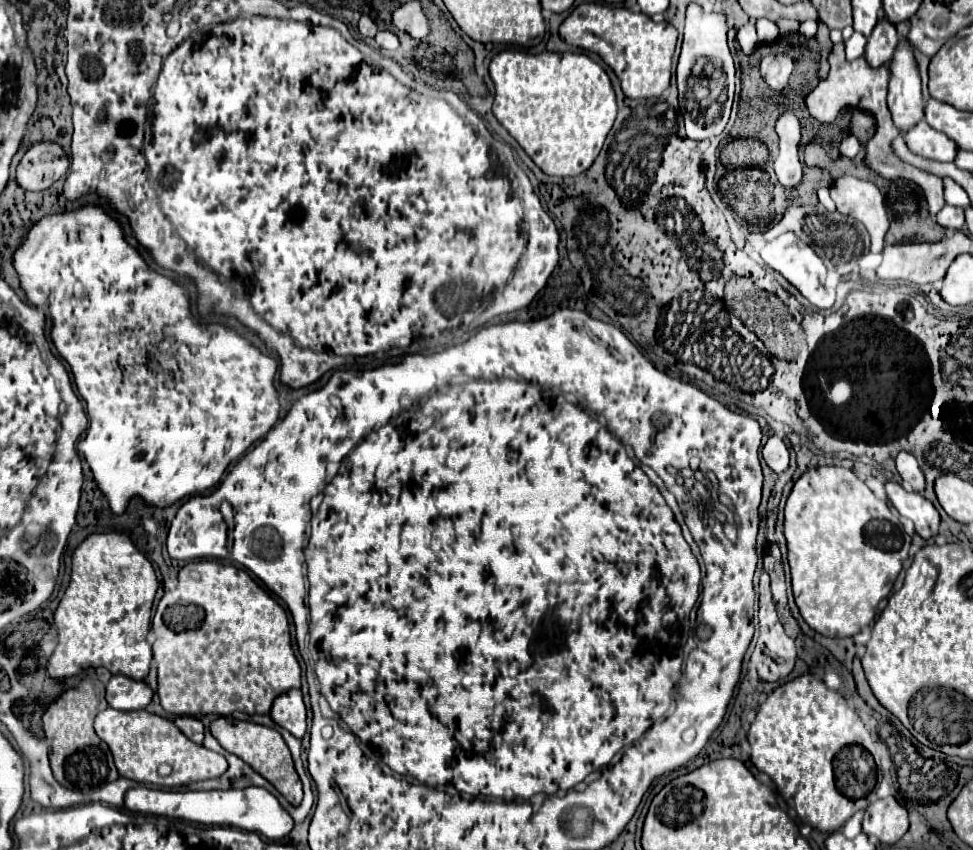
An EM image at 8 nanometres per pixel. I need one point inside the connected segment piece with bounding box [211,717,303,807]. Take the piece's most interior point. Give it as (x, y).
(263, 748)

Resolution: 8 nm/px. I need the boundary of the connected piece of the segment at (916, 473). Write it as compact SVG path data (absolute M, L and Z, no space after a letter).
M901 451L897 455L897 471L905 481L909 481L913 485L915 491L921 491L925 487L925 477L923 477L923 473L921 473L921 469L911 453Z

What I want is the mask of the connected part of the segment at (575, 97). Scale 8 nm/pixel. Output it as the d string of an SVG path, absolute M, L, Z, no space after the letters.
M503 49L491 59L489 75L495 83L493 113L497 121L509 131L509 135L515 137L515 141L525 149L525 153L543 173L555 177L569 177L579 175L591 167L617 117L615 91L599 63L583 53L543 51L533 55L527 51Z

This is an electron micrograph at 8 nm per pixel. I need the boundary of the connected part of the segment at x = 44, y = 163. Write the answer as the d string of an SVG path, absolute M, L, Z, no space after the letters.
M55 141L35 143L17 165L17 183L27 191L49 189L69 169L69 157Z

